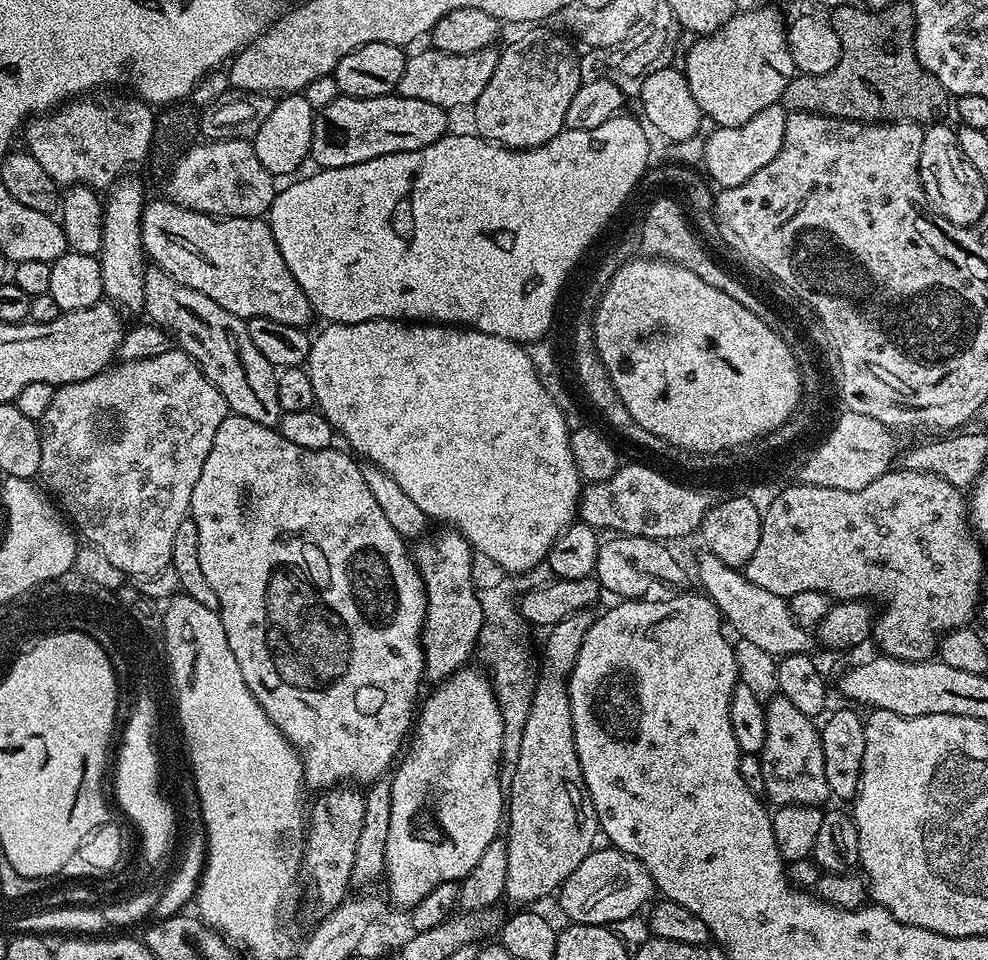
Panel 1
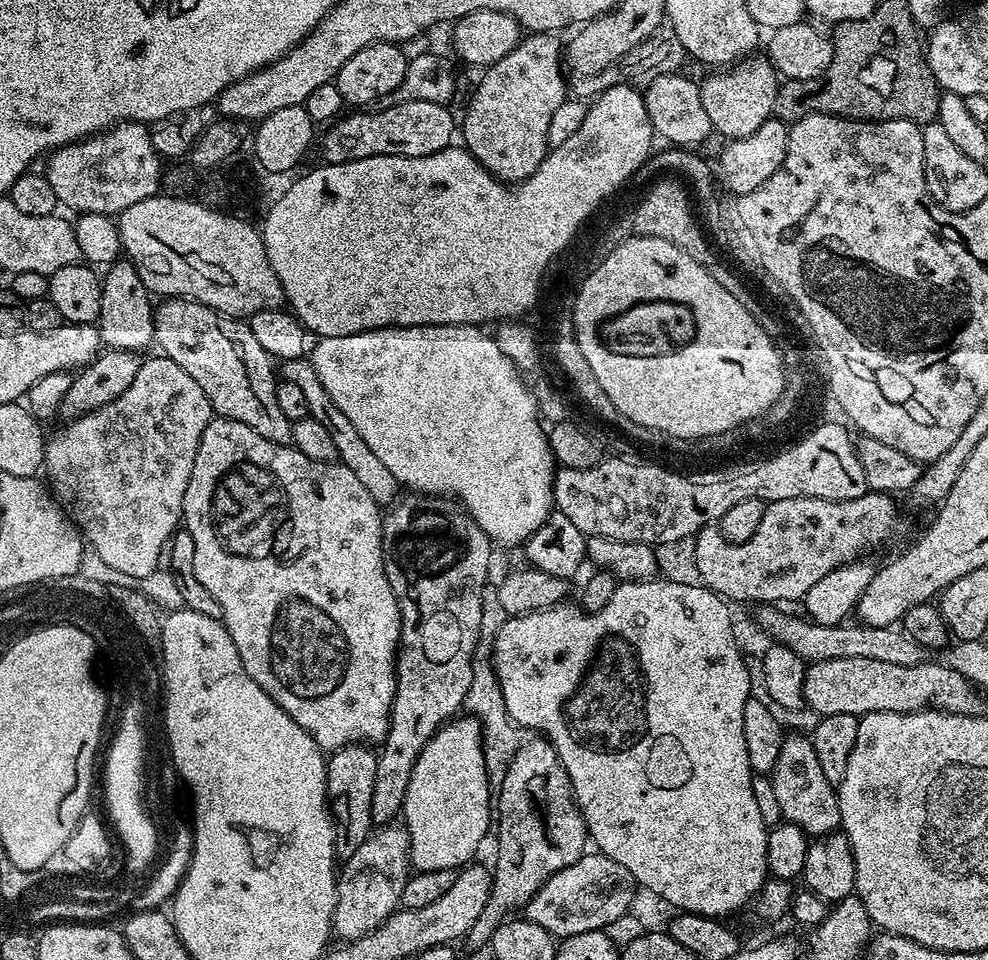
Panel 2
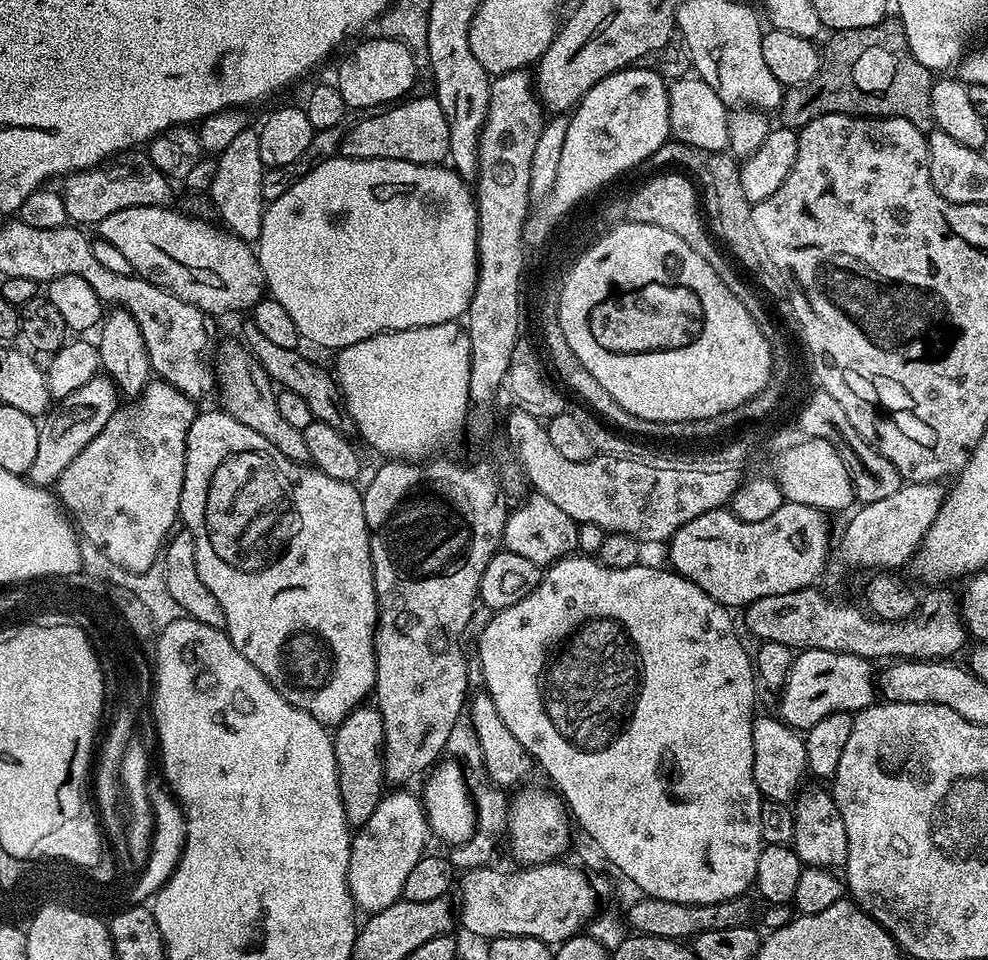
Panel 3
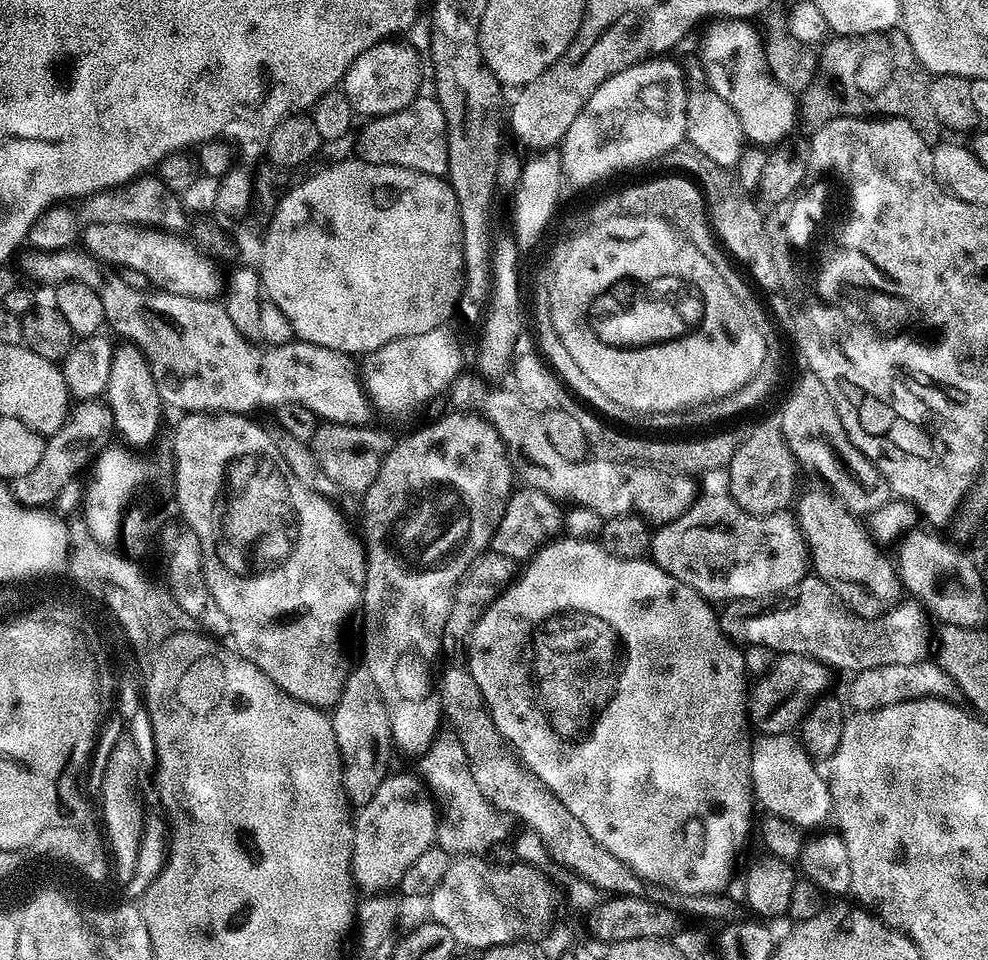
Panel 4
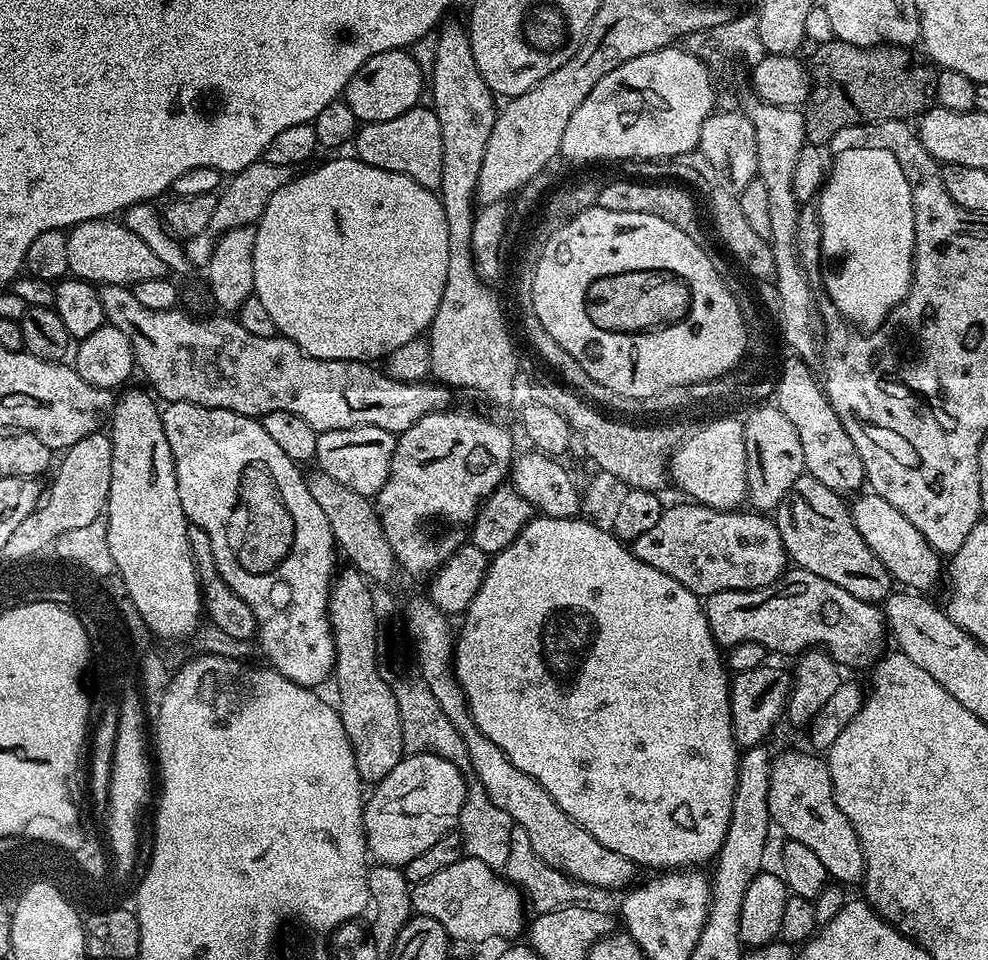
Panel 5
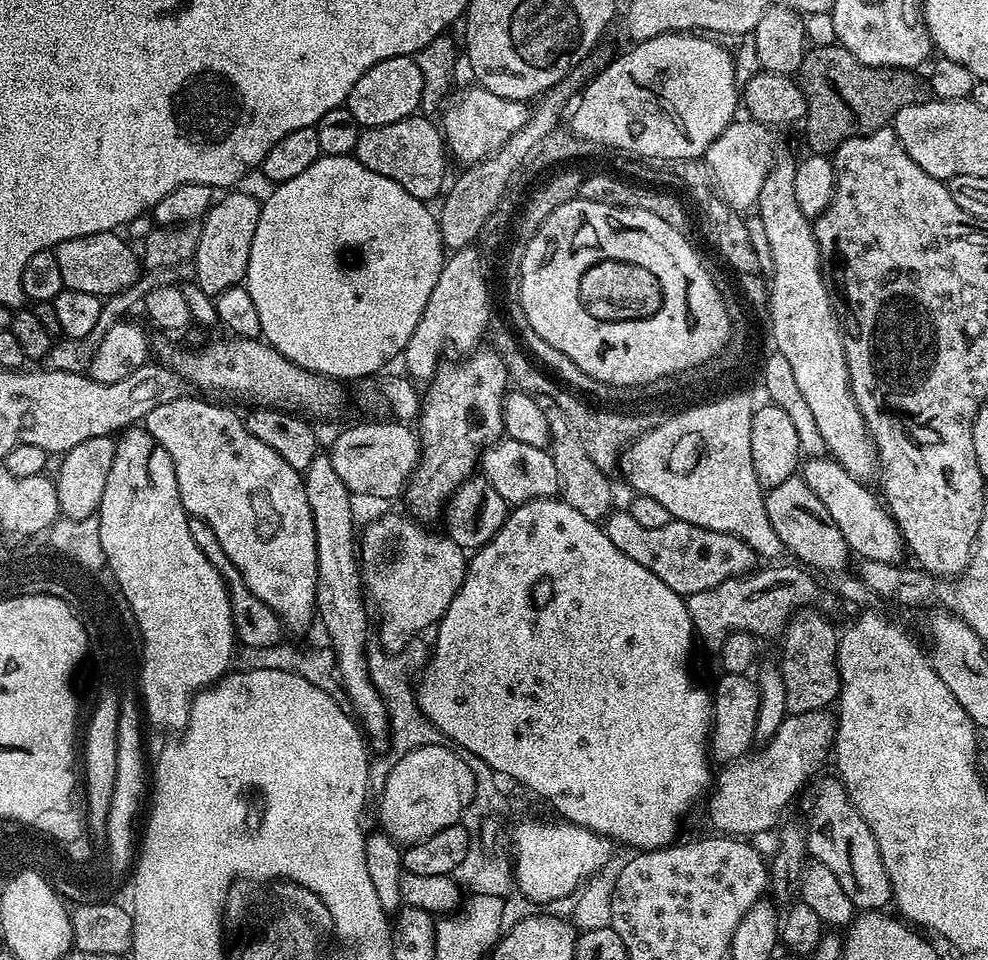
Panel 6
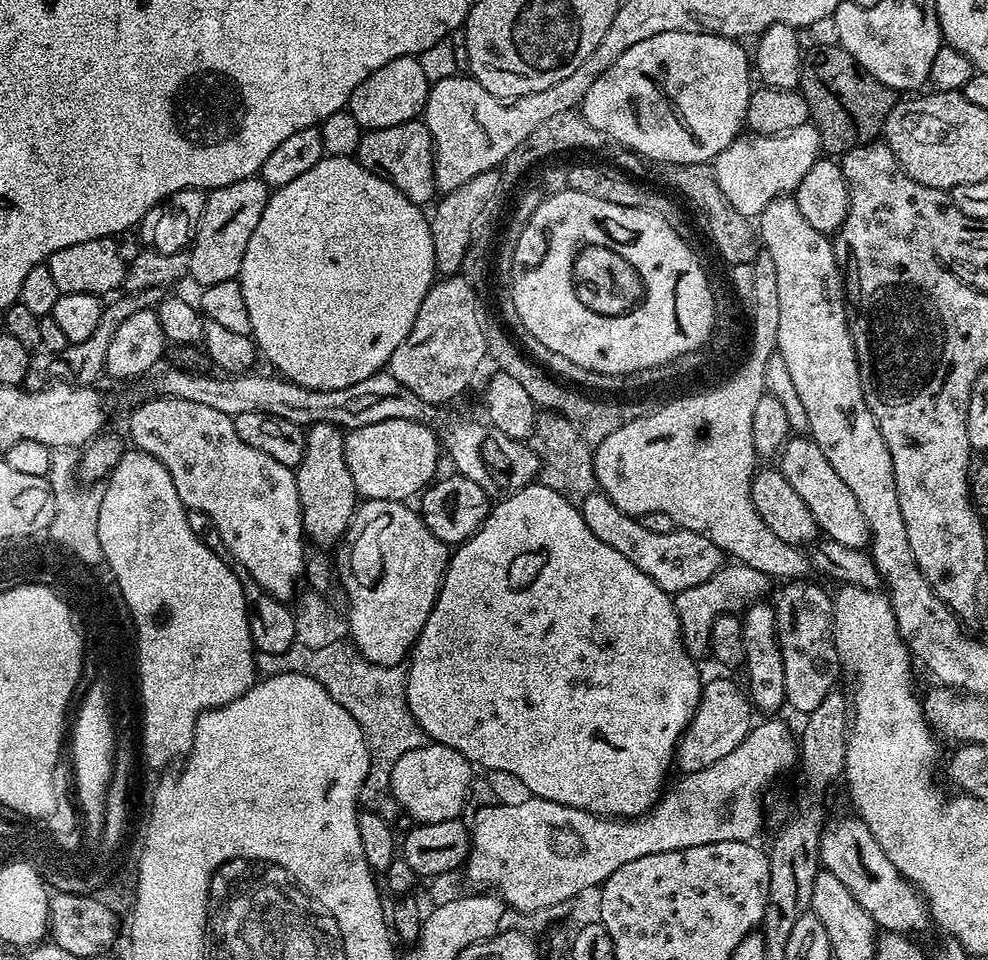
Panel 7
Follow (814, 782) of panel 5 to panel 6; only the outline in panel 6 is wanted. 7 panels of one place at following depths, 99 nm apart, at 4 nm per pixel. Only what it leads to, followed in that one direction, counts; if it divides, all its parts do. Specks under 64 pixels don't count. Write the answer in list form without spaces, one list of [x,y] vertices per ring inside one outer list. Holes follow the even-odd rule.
[[[832,778],[817,790],[816,797],[812,800],[812,809],[808,812],[806,831],[809,857],[822,862],[822,866],[827,866],[834,873],[834,878],[838,878],[846,898],[850,898],[853,909],[884,910],[889,907],[892,898],[892,883],[886,874],[886,866],[882,866],[882,858],[878,854],[878,842],[874,842],[874,834],[870,834],[870,826],[866,826],[862,814],[848,801],[848,791],[839,779]]]

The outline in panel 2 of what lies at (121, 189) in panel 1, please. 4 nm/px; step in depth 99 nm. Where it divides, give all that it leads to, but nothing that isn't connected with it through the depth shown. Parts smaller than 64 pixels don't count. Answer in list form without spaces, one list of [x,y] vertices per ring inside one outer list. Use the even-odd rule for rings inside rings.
[[[126,258],[107,265],[100,285],[100,318],[98,331],[101,345],[127,352],[145,351],[147,344],[153,343],[154,300],[147,286],[138,278],[138,270]]]

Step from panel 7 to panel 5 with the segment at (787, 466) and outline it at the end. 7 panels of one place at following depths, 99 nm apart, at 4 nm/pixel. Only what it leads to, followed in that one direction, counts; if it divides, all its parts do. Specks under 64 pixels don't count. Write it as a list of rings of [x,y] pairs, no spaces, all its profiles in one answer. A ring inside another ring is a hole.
[[[860,494],[851,501],[850,511],[854,518],[854,526],[858,526],[858,534],[862,534],[862,542],[878,554],[878,562],[886,566],[897,585],[908,590],[928,590],[942,580],[942,564],[940,568],[941,553],[936,552],[918,530],[914,530],[914,522],[906,518],[906,514],[898,514],[886,498],[875,494]]]

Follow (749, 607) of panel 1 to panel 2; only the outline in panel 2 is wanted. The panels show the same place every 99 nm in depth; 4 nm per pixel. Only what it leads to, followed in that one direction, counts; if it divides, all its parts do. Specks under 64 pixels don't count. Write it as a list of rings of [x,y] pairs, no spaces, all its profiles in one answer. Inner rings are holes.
[[[765,605],[759,609],[758,620],[761,626],[780,644],[791,648],[807,663],[830,661],[833,658],[871,658],[895,665],[918,665],[929,663],[931,651],[910,638],[908,632],[892,625],[890,627],[870,627],[868,625],[843,624],[834,627],[813,624],[805,617],[794,618],[776,609],[779,607]]]

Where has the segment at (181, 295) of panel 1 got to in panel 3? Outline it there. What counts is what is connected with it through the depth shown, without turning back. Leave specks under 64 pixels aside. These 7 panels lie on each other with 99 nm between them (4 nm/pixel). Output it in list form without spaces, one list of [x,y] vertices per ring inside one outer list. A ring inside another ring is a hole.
[[[239,339],[236,340],[228,340],[224,345],[221,343],[214,356],[214,380],[218,385],[218,392],[220,388],[219,407],[238,422],[242,422],[242,426],[250,426],[250,430],[258,430],[258,434],[262,434],[266,442],[274,446],[274,450],[286,454],[286,458],[297,462],[307,461],[308,451],[304,433],[290,426],[290,422],[286,422],[286,418],[278,414],[277,389],[272,379],[268,377],[264,367],[256,361],[247,344]]]

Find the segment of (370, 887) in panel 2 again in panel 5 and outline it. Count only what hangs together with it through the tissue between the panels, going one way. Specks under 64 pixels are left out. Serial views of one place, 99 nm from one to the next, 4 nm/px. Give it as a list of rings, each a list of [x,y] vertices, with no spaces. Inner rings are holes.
[[[413,752],[382,778],[380,783],[371,789],[364,805],[364,837],[368,839],[368,850],[373,861],[381,864],[403,866],[418,854],[422,854],[438,838],[449,835],[460,823],[460,811],[468,793],[468,782],[465,773],[441,756],[429,752]]]

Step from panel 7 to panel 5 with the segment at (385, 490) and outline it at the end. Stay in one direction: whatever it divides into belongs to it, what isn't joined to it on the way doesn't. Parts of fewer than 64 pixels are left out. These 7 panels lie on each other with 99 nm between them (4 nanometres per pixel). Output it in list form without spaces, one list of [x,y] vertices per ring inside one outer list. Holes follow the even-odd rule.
[[[358,426],[357,428],[347,428],[346,430],[322,432],[316,438],[314,464],[319,471],[330,474],[330,478],[335,478],[336,481],[342,482],[342,486],[346,486],[363,496],[374,498],[382,490],[382,486],[390,474],[390,462],[396,449],[396,442],[397,437],[393,433],[378,430],[378,426]]]

